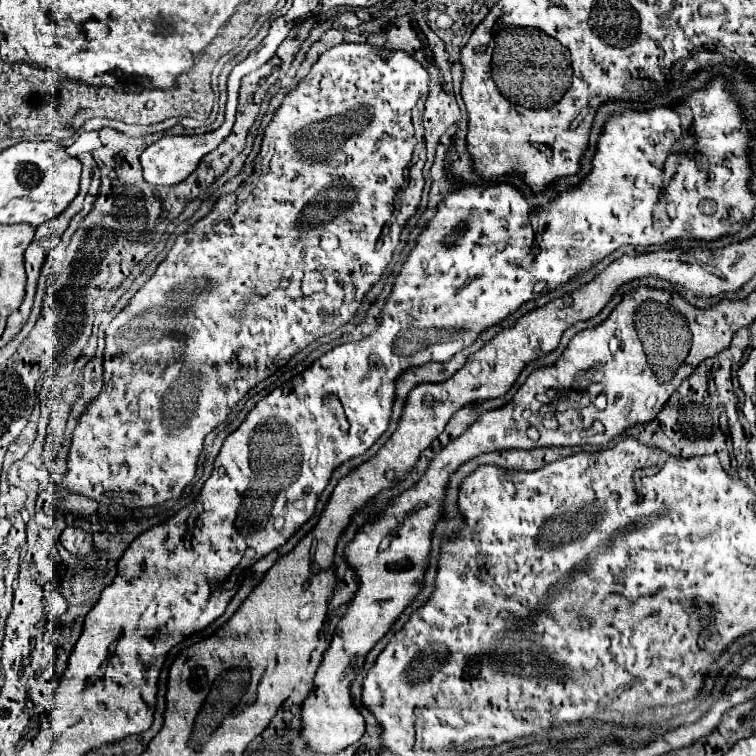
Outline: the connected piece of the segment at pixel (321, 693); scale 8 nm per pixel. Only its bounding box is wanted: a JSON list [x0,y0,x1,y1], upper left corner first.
[301,642,365,754]

